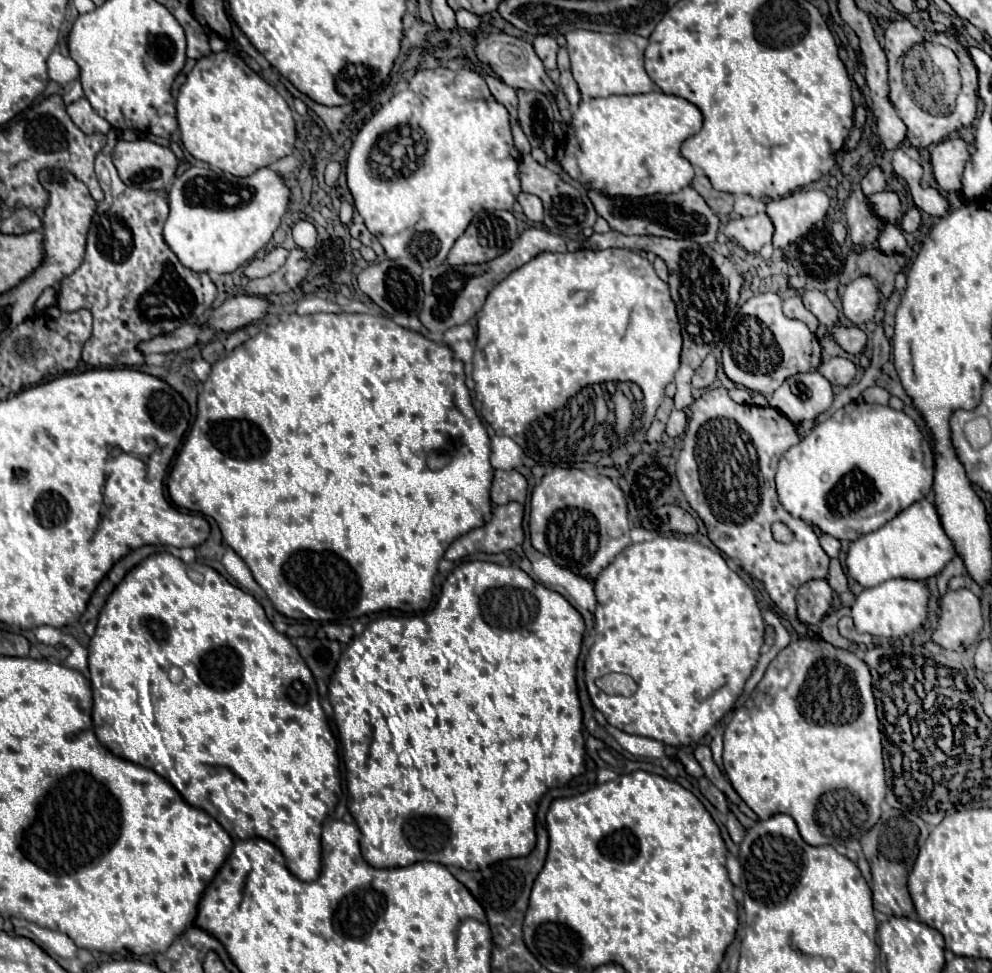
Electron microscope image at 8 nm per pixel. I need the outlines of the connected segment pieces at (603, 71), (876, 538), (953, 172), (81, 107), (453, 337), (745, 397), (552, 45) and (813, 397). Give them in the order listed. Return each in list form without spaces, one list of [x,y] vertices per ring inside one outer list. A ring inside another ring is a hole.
[[[578,29],[568,33],[566,41],[572,63],[572,75],[584,97],[636,95],[650,93],[654,89],[654,83],[644,67],[644,51],[648,47],[648,39],[630,33],[596,33]]]
[[[928,499],[912,503],[908,509],[898,513],[878,531],[862,535],[850,545],[846,567],[848,573],[862,587],[876,587],[888,579],[906,577],[906,579],[928,579],[940,573],[946,563],[956,555],[956,549],[948,535],[944,533],[936,507]]]
[[[948,139],[934,147],[932,151],[932,169],[934,177],[944,191],[960,191],[962,171],[970,159],[968,143],[962,139]]]
[[[82,97],[70,105],[66,105],[68,115],[72,117],[72,121],[84,131],[84,133],[104,133],[110,131],[110,123],[104,121],[100,115],[94,113],[94,109],[90,107],[90,103]]]
[[[464,323],[464,325],[458,325],[458,327],[452,327],[444,333],[444,343],[446,345],[452,345],[456,341],[472,341],[474,339],[474,327],[470,323]]]
[[[735,387],[728,390],[728,394],[733,401],[740,404],[750,404],[752,401],[751,393],[744,387]]]
[[[538,35],[534,39],[534,51],[536,55],[542,59],[544,67],[550,71],[550,69],[556,69],[556,53],[558,53],[558,43],[554,37],[550,35]]]
[[[818,371],[786,379],[772,395],[770,407],[782,411],[790,421],[814,421],[830,409],[834,393],[830,381]]]

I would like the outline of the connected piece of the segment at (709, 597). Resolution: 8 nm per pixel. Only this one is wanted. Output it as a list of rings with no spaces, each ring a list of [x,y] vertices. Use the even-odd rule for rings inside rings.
[[[656,537],[652,541],[632,543],[622,553],[618,553],[616,559],[596,577],[594,591],[596,591],[596,599],[598,599],[598,607],[594,611],[594,615],[596,615],[596,643],[592,645],[592,649],[588,653],[588,661],[585,663],[585,682],[588,685],[588,693],[590,693],[594,707],[606,717],[606,721],[612,727],[616,727],[624,733],[630,733],[630,735],[644,735],[650,739],[658,739],[658,741],[664,741],[666,745],[672,745],[672,747],[686,747],[686,745],[692,745],[698,739],[702,739],[716,725],[716,721],[720,721],[732,709],[732,705],[740,697],[744,683],[750,677],[750,673],[756,667],[758,657],[760,657],[760,647],[764,643],[764,619],[762,619],[762,613],[758,609],[758,603],[756,603],[754,593],[748,587],[748,583],[726,565],[726,561],[722,559],[722,555],[718,551],[712,551],[696,541],[686,541],[680,537]],[[606,673],[630,675],[638,683],[638,691],[630,697],[602,693],[594,685],[594,679],[602,677]]]

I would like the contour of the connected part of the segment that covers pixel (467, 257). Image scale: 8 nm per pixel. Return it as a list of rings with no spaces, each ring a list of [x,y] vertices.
[[[466,231],[452,247],[448,255],[450,265],[470,265],[470,263],[486,263],[486,249],[480,245],[478,235],[474,231]]]

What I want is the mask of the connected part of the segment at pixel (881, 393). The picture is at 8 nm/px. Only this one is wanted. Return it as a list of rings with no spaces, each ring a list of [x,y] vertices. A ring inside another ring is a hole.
[[[870,387],[870,389],[866,389],[866,391],[862,393],[862,397],[864,397],[866,403],[878,403],[878,405],[886,405],[886,403],[888,403],[888,393],[886,393],[884,389],[880,389],[880,387]]]

